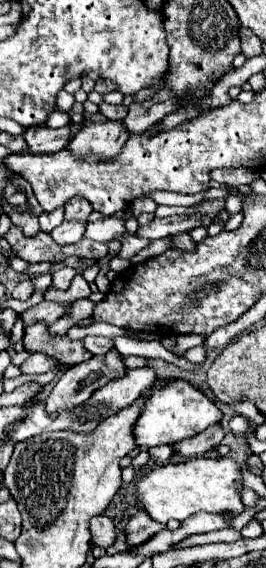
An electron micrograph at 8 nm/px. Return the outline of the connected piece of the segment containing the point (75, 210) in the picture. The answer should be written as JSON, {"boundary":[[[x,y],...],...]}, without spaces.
{"boundary":[[[70,199],[64,207],[64,219],[80,219],[80,223],[88,223],[88,215],[92,213],[92,205],[84,199]]]}

